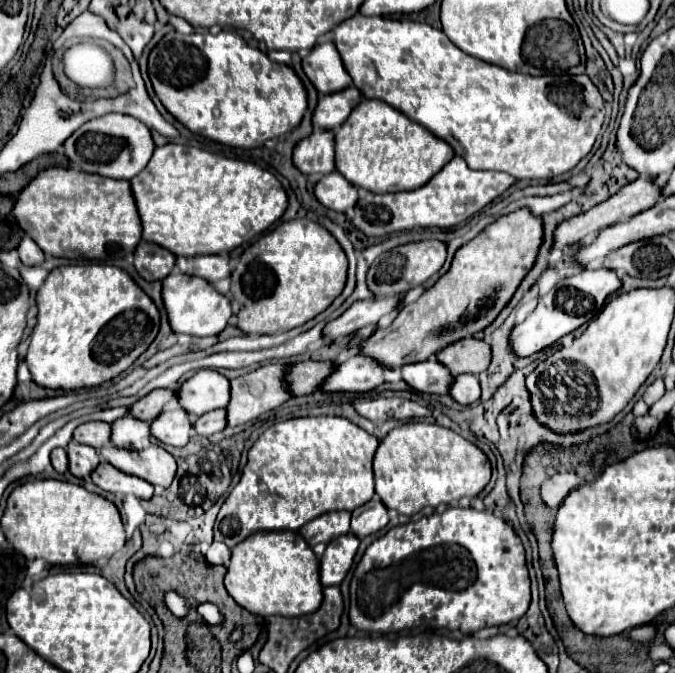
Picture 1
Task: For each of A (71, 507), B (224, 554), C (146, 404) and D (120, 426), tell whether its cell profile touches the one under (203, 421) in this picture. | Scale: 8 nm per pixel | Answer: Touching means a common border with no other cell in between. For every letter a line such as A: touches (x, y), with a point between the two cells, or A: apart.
A: apart
B: apart
C: apart
D: apart

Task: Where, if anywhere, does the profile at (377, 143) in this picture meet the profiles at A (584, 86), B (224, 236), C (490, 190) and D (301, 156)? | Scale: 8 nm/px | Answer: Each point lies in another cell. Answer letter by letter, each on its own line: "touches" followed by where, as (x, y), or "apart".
A: touches (412, 121)
B: apart
C: touches (408, 189)
D: touches (334, 150)

